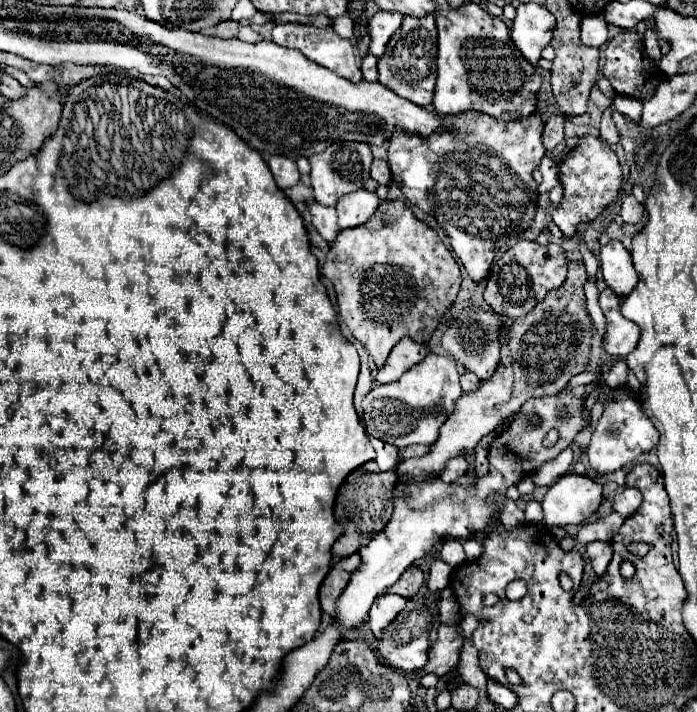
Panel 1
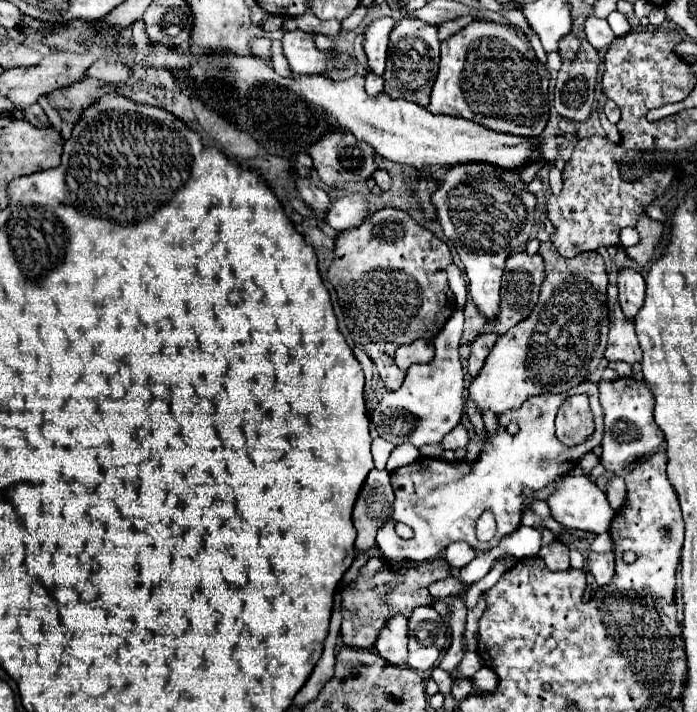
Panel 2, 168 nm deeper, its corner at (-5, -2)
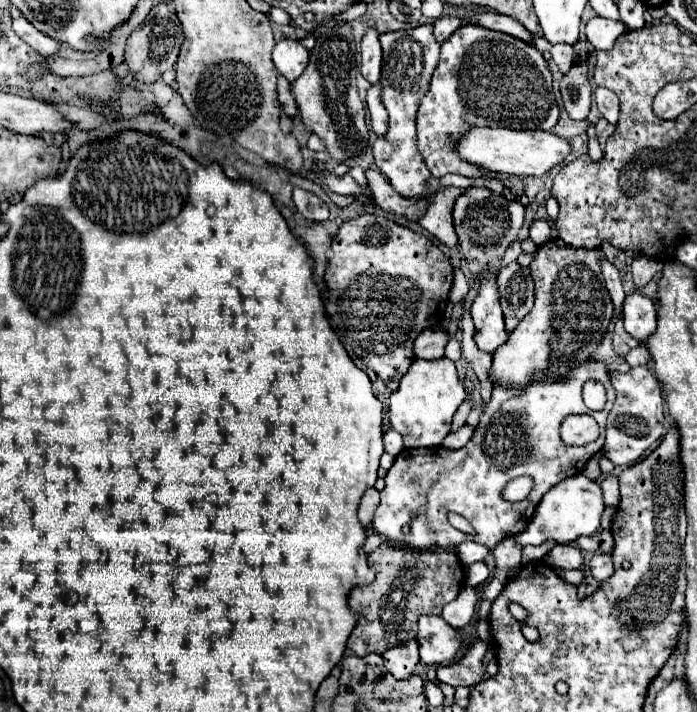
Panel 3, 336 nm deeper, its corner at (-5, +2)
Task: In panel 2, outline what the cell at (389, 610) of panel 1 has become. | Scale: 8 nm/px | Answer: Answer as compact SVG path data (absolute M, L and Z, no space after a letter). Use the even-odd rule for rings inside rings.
M395 617L381 629L381 635L375 643L375 651L391 665L405 665L407 663L407 619Z

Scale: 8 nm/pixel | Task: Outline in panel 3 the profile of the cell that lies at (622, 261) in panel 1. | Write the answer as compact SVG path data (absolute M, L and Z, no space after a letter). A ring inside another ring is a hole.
M635 291L625 297L623 321L625 321L625 329L633 333L635 339L645 341L655 331L655 317L657 317L655 305L647 295Z

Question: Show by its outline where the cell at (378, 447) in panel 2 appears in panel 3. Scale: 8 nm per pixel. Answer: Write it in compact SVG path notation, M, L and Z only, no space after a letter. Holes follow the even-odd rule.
M387 431L383 435L383 443L385 443L385 453L397 455L403 451L403 439L401 435L397 435L397 431Z

